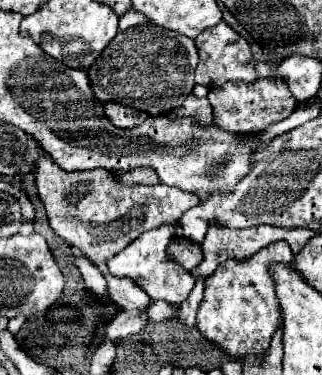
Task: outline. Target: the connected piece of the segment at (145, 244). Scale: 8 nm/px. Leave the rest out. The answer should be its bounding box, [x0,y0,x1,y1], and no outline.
[108,226,196,304]

